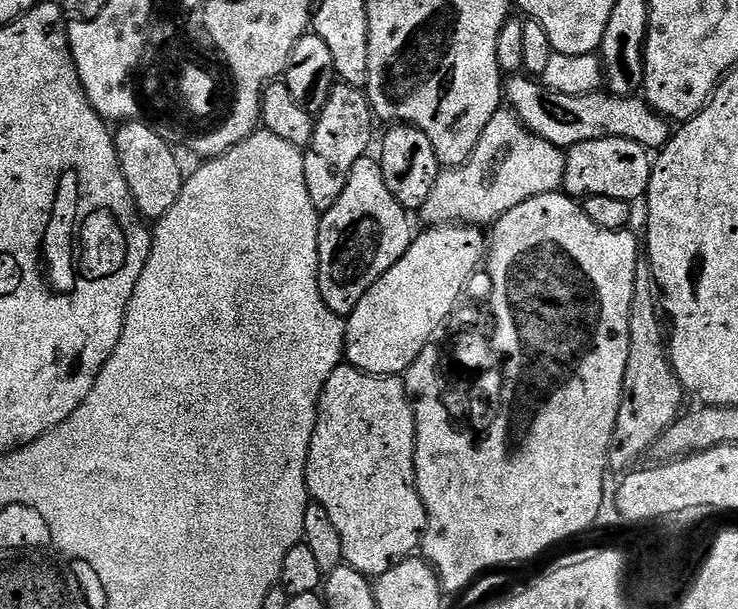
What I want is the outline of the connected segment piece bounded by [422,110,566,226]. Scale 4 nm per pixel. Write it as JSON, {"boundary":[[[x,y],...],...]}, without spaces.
{"boundary":[[[501,110],[482,130],[474,154],[462,166],[441,171],[434,190],[430,190],[430,198],[426,198],[422,216],[428,226],[491,226],[502,214],[514,210],[514,206],[522,206],[522,202],[538,198],[538,194],[561,191],[565,174],[565,149],[546,142],[546,138],[538,138],[515,112]]]}

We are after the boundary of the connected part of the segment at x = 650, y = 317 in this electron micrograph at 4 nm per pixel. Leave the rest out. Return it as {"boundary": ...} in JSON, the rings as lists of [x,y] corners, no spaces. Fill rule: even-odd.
{"boundary":[[[642,258],[636,267],[634,298],[630,302],[630,362],[626,362],[626,378],[622,402],[618,406],[618,422],[614,426],[614,438],[608,451],[609,469],[613,473],[623,473],[640,462],[635,460],[642,459],[647,452],[651,453],[662,434],[666,434],[668,427],[681,415],[685,407],[684,399],[685,390],[680,385],[676,371],[672,369],[671,360],[668,359],[666,324],[662,319],[662,297],[652,273],[652,263]]]}

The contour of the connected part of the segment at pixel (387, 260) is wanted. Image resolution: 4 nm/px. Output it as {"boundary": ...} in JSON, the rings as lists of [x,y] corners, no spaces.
{"boundary":[[[371,155],[358,158],[354,170],[350,170],[350,178],[346,178],[342,198],[320,217],[318,286],[326,306],[334,314],[349,316],[354,306],[362,302],[362,294],[404,257],[414,239],[408,216],[411,216],[409,209],[399,204],[386,187],[379,159]]]}

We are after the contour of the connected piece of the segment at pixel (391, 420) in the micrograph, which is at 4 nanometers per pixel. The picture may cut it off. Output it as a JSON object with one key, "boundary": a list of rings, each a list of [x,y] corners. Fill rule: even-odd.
{"boundary":[[[341,363],[339,368],[326,378],[326,386],[320,395],[318,402],[318,414],[316,415],[316,425],[314,426],[314,438],[310,438],[310,454],[304,469],[306,470],[306,482],[308,483],[308,495],[315,503],[320,504],[326,514],[330,514],[330,522],[338,530],[338,538],[342,538],[342,554],[344,564],[347,567],[358,570],[362,575],[375,578],[386,574],[386,570],[393,568],[398,562],[408,559],[421,547],[428,515],[426,506],[416,489],[416,463],[414,454],[416,453],[416,415],[412,409],[412,399],[408,396],[408,391],[403,379],[399,376],[375,376],[366,374],[362,370],[352,367],[351,364]]]}

